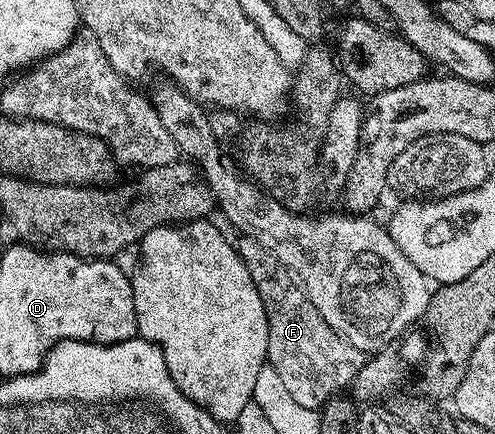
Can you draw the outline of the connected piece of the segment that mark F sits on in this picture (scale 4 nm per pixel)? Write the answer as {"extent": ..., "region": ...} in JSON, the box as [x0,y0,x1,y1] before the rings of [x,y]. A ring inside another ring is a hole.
{"extent":[236,238,364,410],"region":[[[242,238],[237,241],[236,247],[252,276],[253,285],[260,294],[264,312],[267,314],[268,350],[266,359],[269,367],[274,368],[276,374],[280,374],[280,379],[284,382],[284,387],[288,389],[288,394],[292,394],[292,398],[294,401],[300,402],[300,406],[315,410],[321,409],[326,401],[335,399],[339,393],[337,391],[345,384],[346,387],[353,385],[356,374],[362,369],[364,363],[363,352],[356,350],[344,338],[340,338],[340,334],[336,334],[336,330],[332,330],[328,326],[328,322],[324,322],[324,318],[320,318],[316,306],[312,306],[312,302],[303,292],[302,285],[290,275],[290,271],[271,252],[264,250],[264,246]]]}

